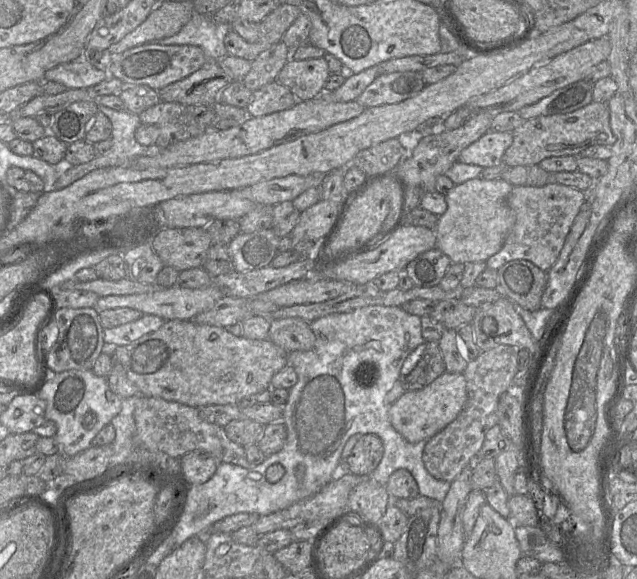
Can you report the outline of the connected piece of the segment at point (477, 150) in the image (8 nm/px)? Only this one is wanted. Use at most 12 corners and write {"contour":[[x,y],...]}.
{"contour":[[488,131],[462,150],[458,162],[498,166],[510,132]]}

